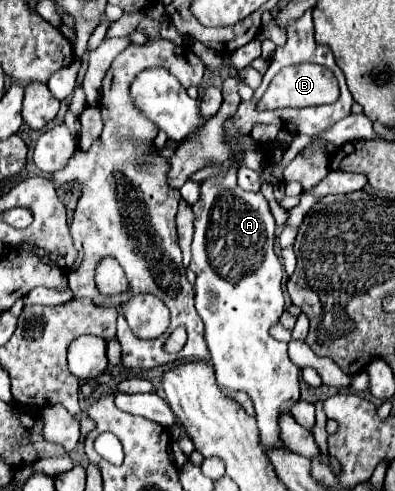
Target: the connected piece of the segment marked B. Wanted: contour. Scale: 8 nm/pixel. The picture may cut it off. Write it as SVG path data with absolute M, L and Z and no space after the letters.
M301 63L293 67L285 67L279 71L269 83L263 99L259 101L259 109L276 109L283 107L306 107L334 103L339 97L339 86L333 71L323 65Z

